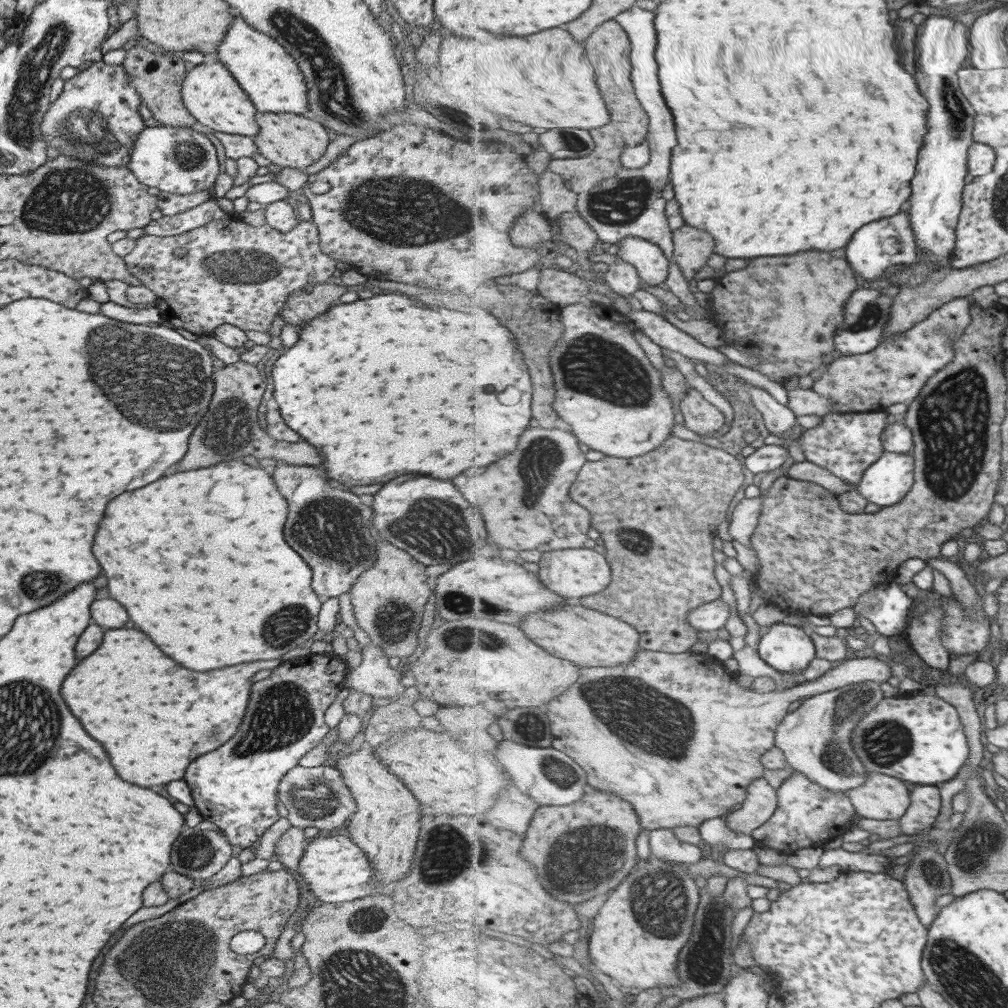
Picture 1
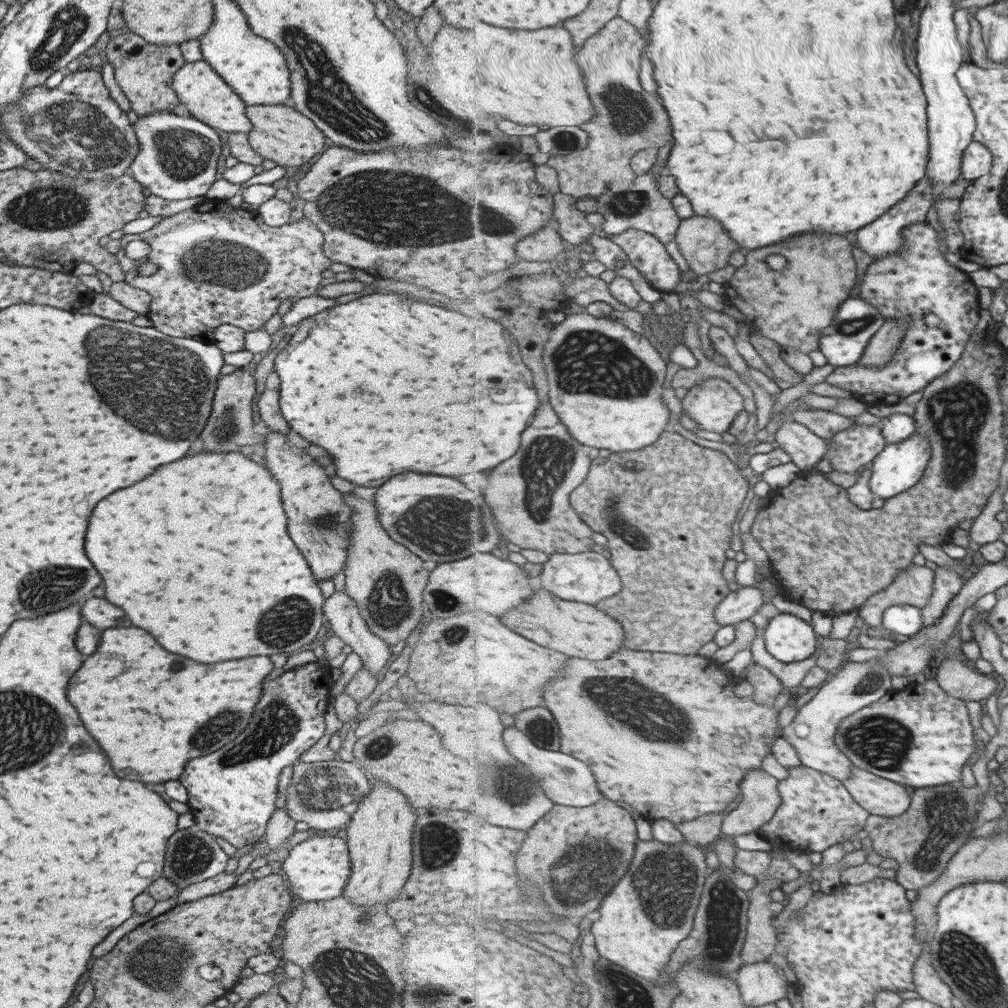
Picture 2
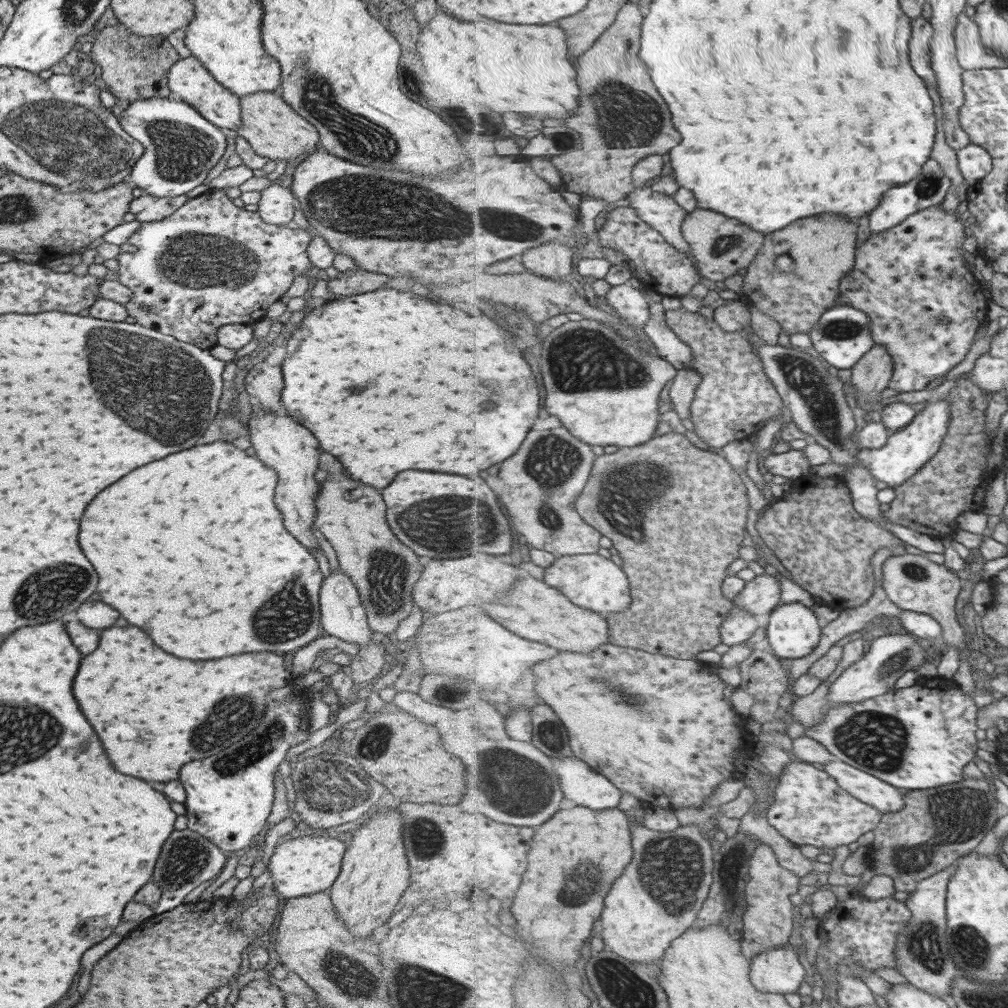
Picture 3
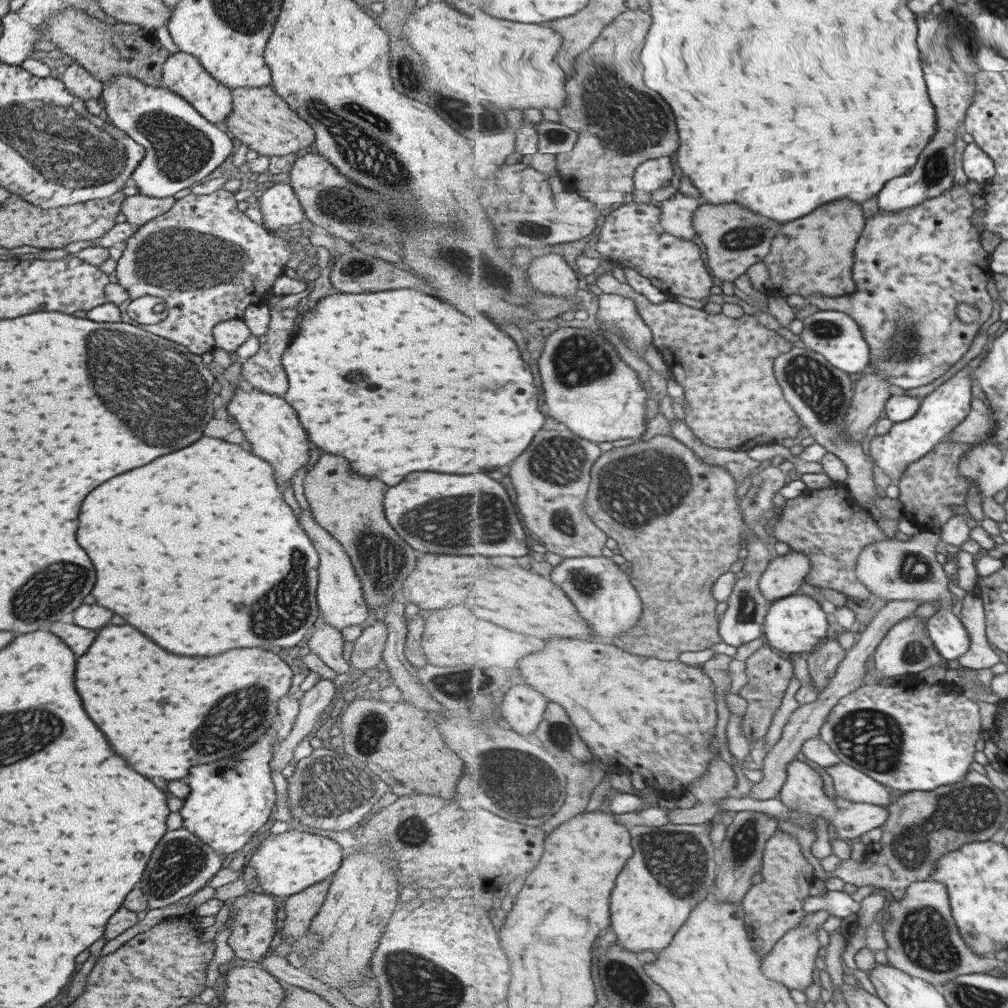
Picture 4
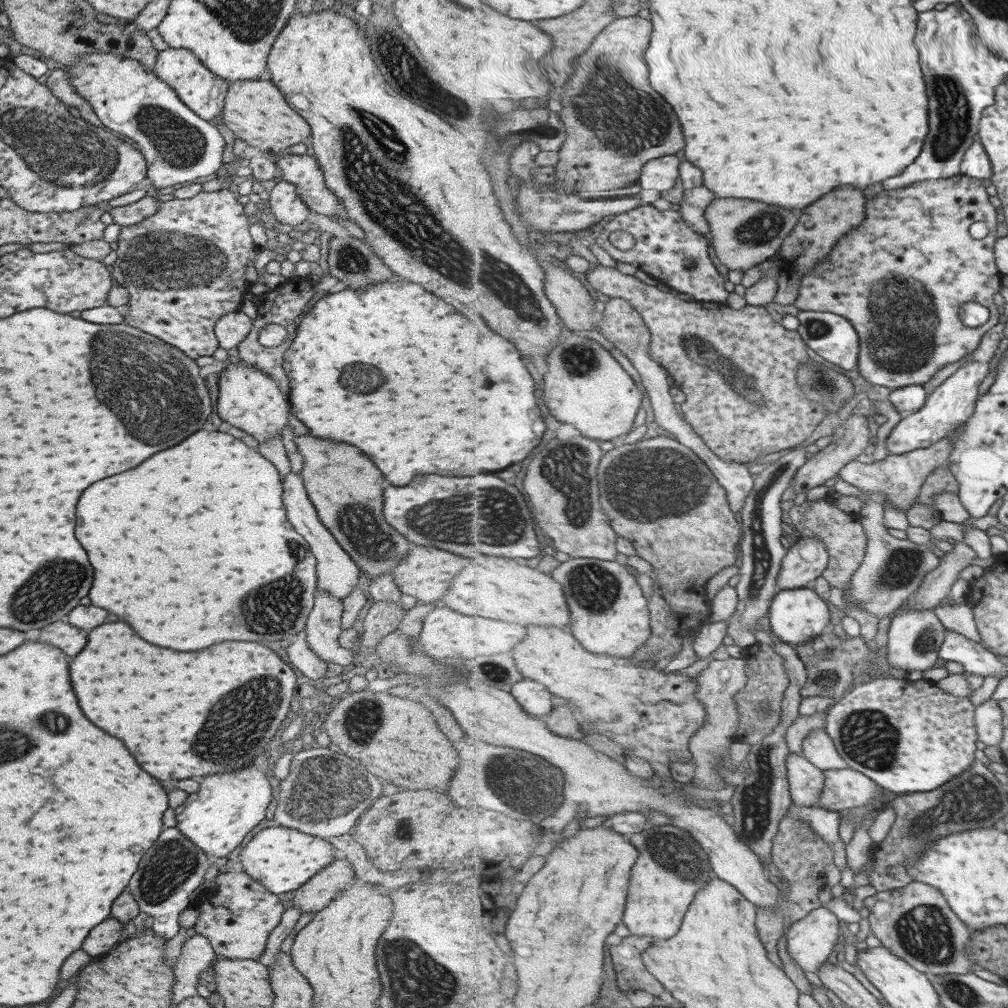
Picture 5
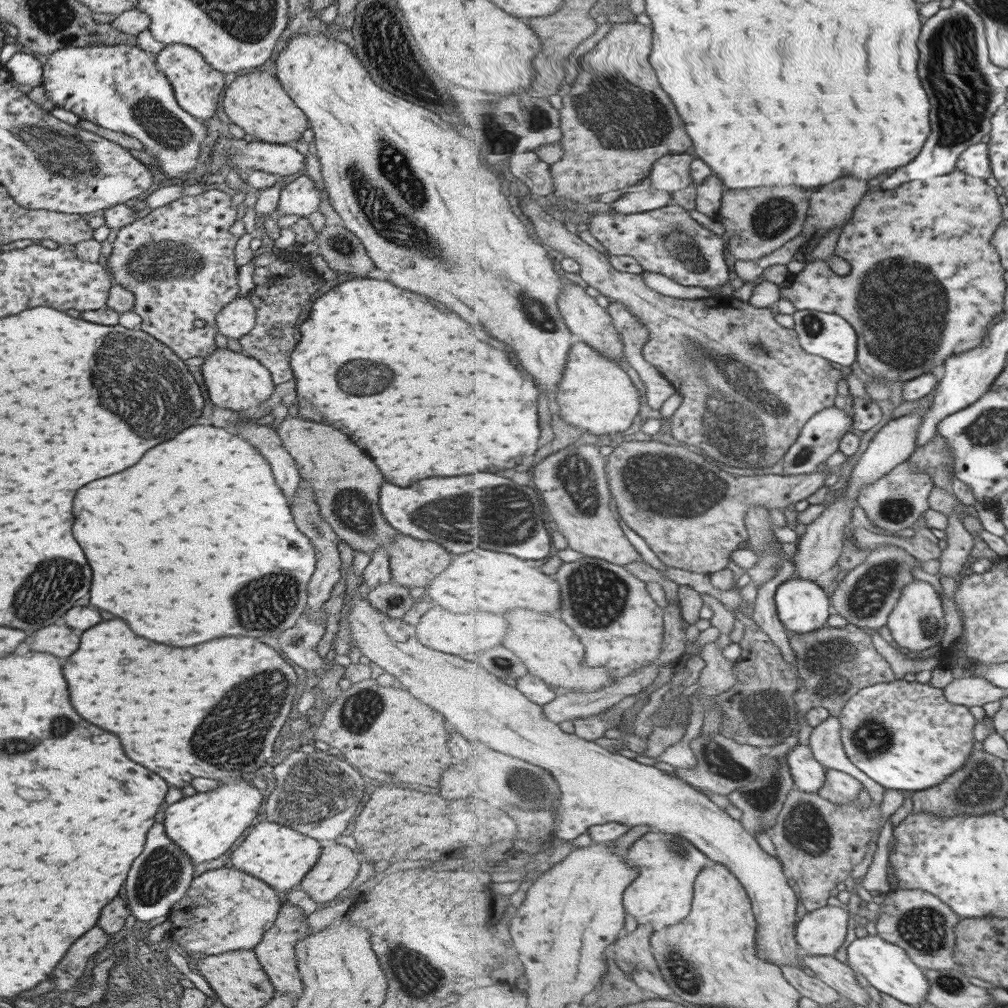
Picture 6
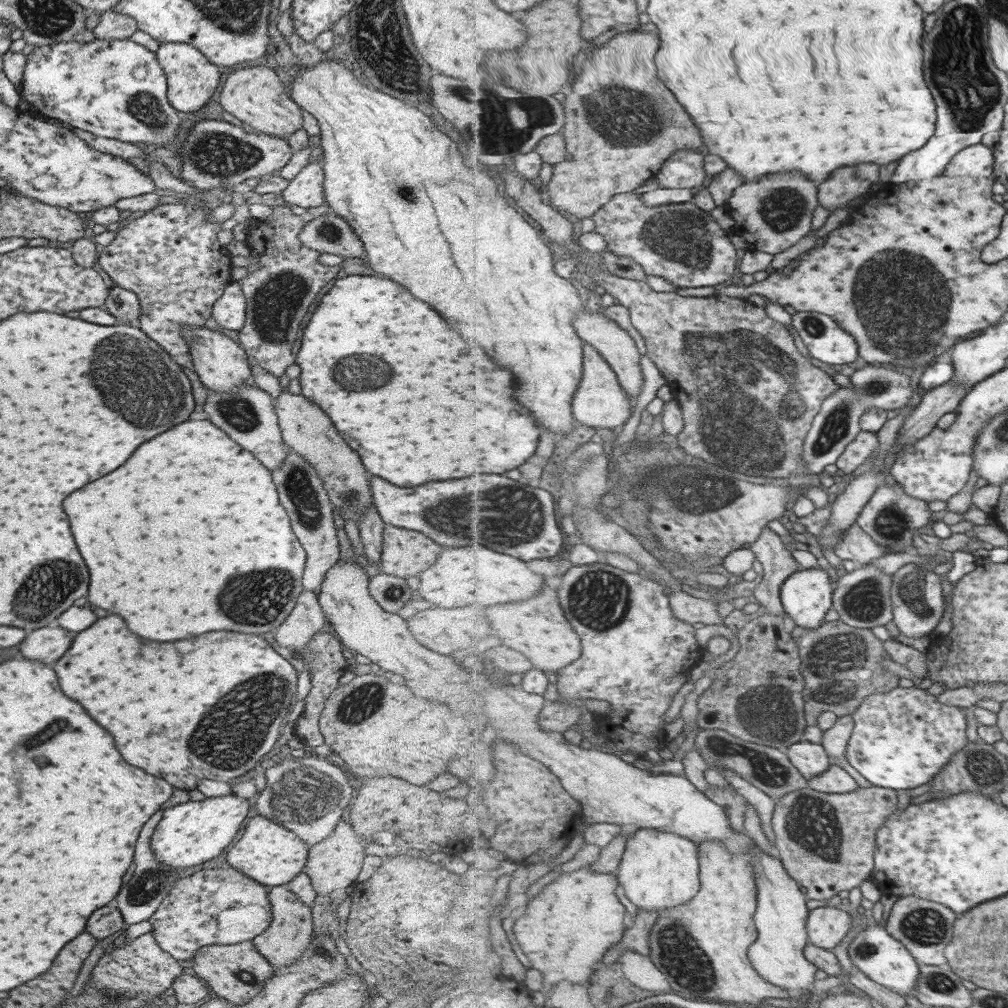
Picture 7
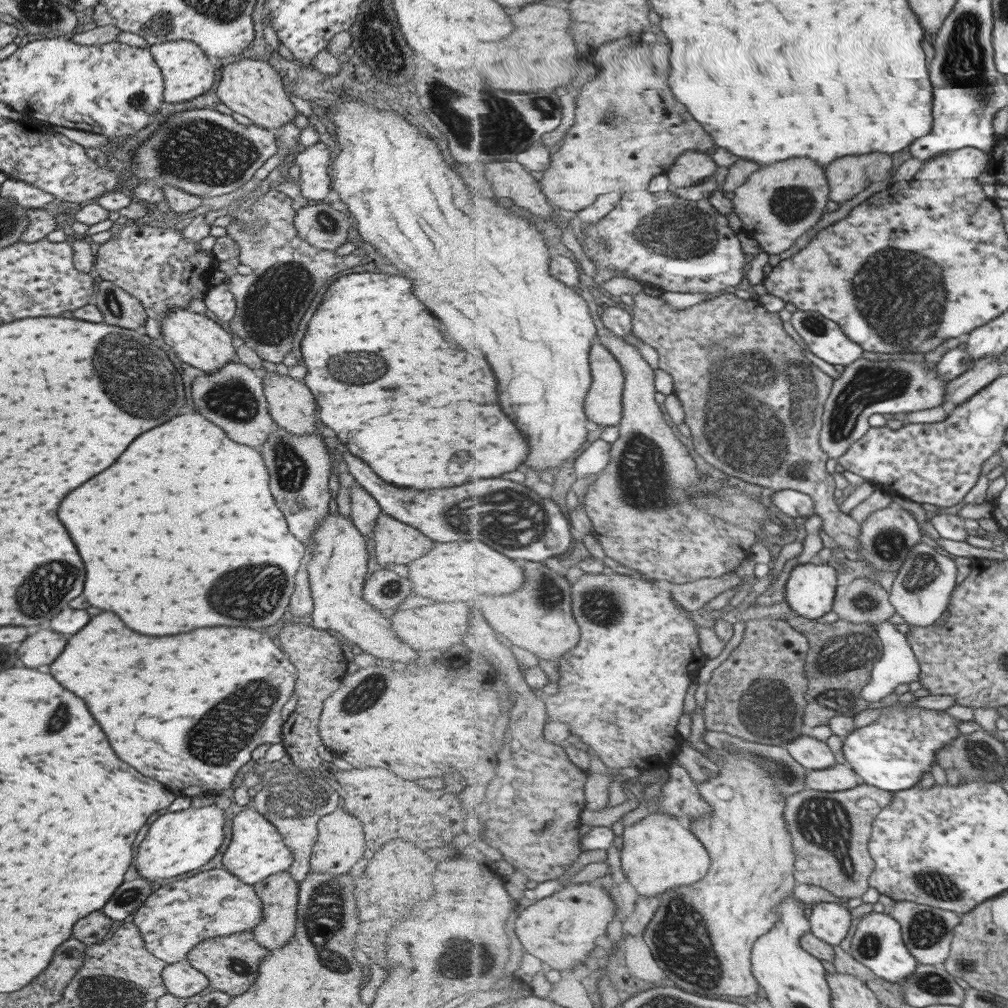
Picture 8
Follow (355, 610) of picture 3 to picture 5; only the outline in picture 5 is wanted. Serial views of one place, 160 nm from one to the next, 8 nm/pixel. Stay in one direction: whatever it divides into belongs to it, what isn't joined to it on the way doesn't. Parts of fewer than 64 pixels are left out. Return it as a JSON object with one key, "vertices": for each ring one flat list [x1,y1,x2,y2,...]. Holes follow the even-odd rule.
{"vertices":[[292,471,283,478,283,490,281,490,281,498,285,504,285,512,287,512,287,522,293,526,293,530,297,534,301,534,305,538,305,542,309,544,310,551,316,560,316,588,342,601,358,580,359,568,351,560,351,557,337,544,337,541,331,536,331,533,319,522,314,507,310,504,306,495,300,473]]}

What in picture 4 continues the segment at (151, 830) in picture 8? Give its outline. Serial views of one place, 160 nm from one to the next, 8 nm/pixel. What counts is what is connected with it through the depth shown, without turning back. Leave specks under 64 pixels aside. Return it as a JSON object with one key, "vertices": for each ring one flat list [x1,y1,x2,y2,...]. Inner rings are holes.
{"vertices":[[277,725,269,728,265,736,261,736,245,750,233,754,231,758,219,760,217,766,215,762,195,766,183,778,183,782,187,782,189,793,178,810,181,826,225,859,249,842,251,835,269,818,275,804,269,761,277,745,281,744,276,738,276,729]]}

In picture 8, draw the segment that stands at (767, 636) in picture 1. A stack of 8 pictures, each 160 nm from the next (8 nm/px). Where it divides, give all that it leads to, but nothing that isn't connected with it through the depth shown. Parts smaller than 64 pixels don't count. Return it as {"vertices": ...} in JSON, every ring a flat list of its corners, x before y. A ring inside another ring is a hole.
{"vertices":[[817,560,796,565,785,584,785,599,799,615,821,618,829,614,837,595,837,570]]}

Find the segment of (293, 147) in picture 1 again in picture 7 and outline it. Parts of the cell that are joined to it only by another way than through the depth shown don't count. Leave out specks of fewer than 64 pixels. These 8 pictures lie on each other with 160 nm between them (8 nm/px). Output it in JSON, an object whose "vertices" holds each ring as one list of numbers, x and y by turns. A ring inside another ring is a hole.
{"vertices":[[265,65,232,70,219,92,219,104,225,112,251,126,254,132,279,137,290,136,292,132,301,128,301,108,289,98,286,86,279,81,273,69]]}

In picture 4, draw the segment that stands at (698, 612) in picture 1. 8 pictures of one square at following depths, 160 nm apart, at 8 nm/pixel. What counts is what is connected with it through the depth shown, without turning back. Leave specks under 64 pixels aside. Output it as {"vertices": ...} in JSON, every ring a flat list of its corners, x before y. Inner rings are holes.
{"vertices":[[791,551,772,559,760,580,760,589,773,604,776,600,797,594,805,584,805,576,811,568,809,557,799,551]]}

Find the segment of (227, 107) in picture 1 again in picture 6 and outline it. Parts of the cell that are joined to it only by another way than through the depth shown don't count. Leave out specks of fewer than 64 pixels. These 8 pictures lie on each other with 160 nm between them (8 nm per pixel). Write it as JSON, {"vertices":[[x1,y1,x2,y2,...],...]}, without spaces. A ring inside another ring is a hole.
{"vertices":[[184,44,164,45,152,57,155,66,167,77,176,103,195,118,211,118,217,108,219,94,223,90,224,74,211,68,199,52]]}

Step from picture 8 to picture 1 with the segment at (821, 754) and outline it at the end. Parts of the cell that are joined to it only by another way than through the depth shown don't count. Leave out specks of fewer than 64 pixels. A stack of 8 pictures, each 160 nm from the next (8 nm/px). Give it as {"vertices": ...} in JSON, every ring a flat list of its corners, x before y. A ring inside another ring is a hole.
{"vertices":[[793,771,778,790,779,804,767,824,753,832,752,837,766,847,793,852,815,847,851,830,857,809,847,794,829,792,811,782,806,774]]}

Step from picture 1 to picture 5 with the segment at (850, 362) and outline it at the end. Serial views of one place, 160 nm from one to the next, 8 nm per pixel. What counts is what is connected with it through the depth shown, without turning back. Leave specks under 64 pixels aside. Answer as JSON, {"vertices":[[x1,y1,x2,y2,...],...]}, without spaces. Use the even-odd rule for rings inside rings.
{"vertices":[[957,175,946,179,919,181,918,183,909,185,907,188,897,190,883,188,872,199,866,201,866,219,857,228,848,232,848,235,839,242,838,247,831,252,829,260,823,262,823,264,817,264,814,271,805,274,805,277,802,279,802,286,800,287,800,295,794,305,801,311,831,312,841,315,847,317,851,321,851,324,854,324,855,330,857,330,860,336,858,371,871,385,895,389,909,386,923,386,941,368,945,368,947,364,959,362,967,354,971,354,973,350,977,350,985,334,993,326,997,327,999,324,999,308,995,304,995,294,1001,292,1002,272,999,270,995,258,997,226,999,226,999,212,997,212,997,207,991,204,987,188,983,186,981,179,971,178,971,176,966,175],[975,222,984,222,989,228,987,236,981,240,975,240,971,236,971,232,969,232,971,224,975,224],[969,302,979,303,989,308,990,320,975,328,967,326,963,322,963,319,961,319,961,316,959,316,959,311,961,311,963,305]]}

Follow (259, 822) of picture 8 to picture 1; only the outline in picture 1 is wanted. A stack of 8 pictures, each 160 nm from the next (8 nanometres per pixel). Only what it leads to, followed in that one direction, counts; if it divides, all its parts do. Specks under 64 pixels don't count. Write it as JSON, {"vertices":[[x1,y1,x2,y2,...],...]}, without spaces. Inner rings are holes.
{"vertices":[[343,835,311,838,298,862,298,875,308,884,308,890,316,898,317,904,355,900,383,888,374,880,374,872,365,853,355,848,351,839]]}

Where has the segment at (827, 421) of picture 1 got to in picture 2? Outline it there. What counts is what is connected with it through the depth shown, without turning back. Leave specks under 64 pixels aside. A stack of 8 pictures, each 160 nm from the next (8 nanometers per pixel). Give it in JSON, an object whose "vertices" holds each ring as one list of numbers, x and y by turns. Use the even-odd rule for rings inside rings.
{"vertices":[[874,421,855,423,837,432,832,441,827,441,829,450,823,459,831,460,833,470,848,473,869,467,889,443,883,436,882,428]]}

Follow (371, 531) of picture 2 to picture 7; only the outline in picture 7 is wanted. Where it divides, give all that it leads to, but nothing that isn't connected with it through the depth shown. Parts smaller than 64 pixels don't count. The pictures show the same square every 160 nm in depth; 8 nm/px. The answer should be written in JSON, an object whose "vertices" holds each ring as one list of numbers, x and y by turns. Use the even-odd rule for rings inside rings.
{"vertices":[[283,389,273,399,273,405,285,447,302,456,315,469,317,476,325,483,333,510,339,511,343,520,352,520,356,524,356,520,361,518,372,502,367,474,359,462,359,456,351,452,351,448,347,448,347,444,331,426,329,418,305,396,295,395]]}

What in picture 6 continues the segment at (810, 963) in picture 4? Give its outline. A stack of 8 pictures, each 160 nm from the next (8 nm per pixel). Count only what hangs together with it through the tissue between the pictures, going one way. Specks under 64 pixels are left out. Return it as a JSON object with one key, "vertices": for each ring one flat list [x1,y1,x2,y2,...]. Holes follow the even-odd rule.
{"vertices":[[827,905,808,911,797,923,797,930,803,954,833,955,847,940,849,914,845,908]]}

